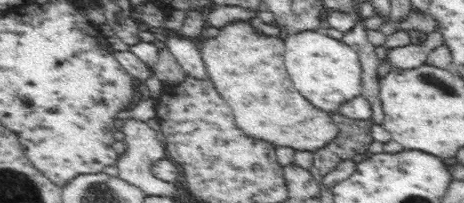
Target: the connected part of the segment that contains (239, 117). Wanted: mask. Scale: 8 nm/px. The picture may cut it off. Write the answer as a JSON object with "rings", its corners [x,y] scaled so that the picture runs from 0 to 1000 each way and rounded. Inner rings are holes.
{"rings":[[[504,103],[483,128],[476,128],[474,163],[461,182],[440,182],[435,227],[431,227],[431,266],[435,271],[438,305],[448,365],[448,384],[457,394],[459,419],[468,453],[478,473],[478,488],[491,512],[496,542],[504,552],[504,581],[509,581],[509,616],[513,631],[526,640],[528,670],[547,670],[547,680],[569,680],[578,690],[591,719],[621,719],[638,744],[672,744],[703,719],[728,670],[731,635],[726,616],[718,601],[716,576],[698,542],[681,537],[655,473],[634,429],[621,350],[612,335],[612,236],[614,197],[603,192],[599,177],[575,177],[552,158],[552,148],[534,113],[534,103]]]}

